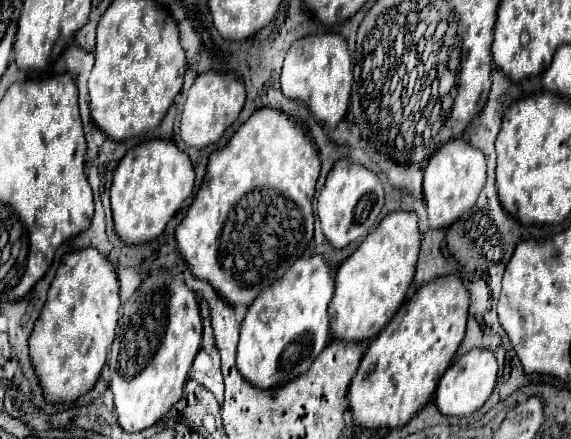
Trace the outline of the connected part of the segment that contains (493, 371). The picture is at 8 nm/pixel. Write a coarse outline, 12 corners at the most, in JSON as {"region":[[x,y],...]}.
{"region":[[472,349],[442,375],[434,403],[466,417],[490,397],[498,363]]}

